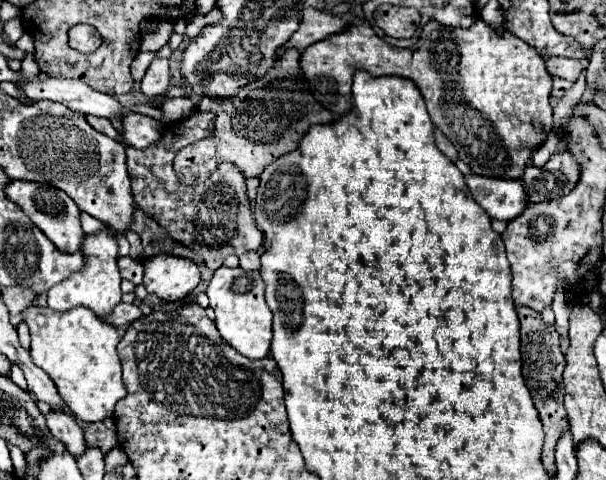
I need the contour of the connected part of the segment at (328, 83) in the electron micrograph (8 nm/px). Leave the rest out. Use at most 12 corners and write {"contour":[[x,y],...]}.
{"contour":[[366,20],[302,52],[316,100],[356,70],[414,80],[478,176],[522,180],[552,76],[508,30],[428,22],[392,48]]}

